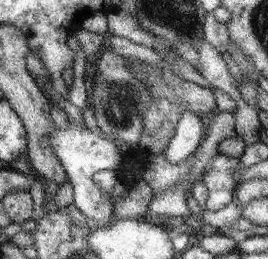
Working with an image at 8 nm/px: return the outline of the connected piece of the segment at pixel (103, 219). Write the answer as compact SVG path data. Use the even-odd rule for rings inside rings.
M68 119L68 123L62 128L57 126L52 127L52 131L49 132L49 147L51 147L51 151L55 153L55 157L61 161L61 165L63 165L68 179L71 181L71 185L73 185L73 204L75 204L75 207L87 217L95 219L100 226L111 225L117 221L117 217L115 220L111 218L115 215L113 204L107 201L107 197L103 195L103 191L95 185L93 175L99 173L99 171L117 171L121 168L123 156L119 154L119 146L117 146L115 142L111 142L111 140L91 132L89 129L84 129L84 127L76 125L73 119Z

